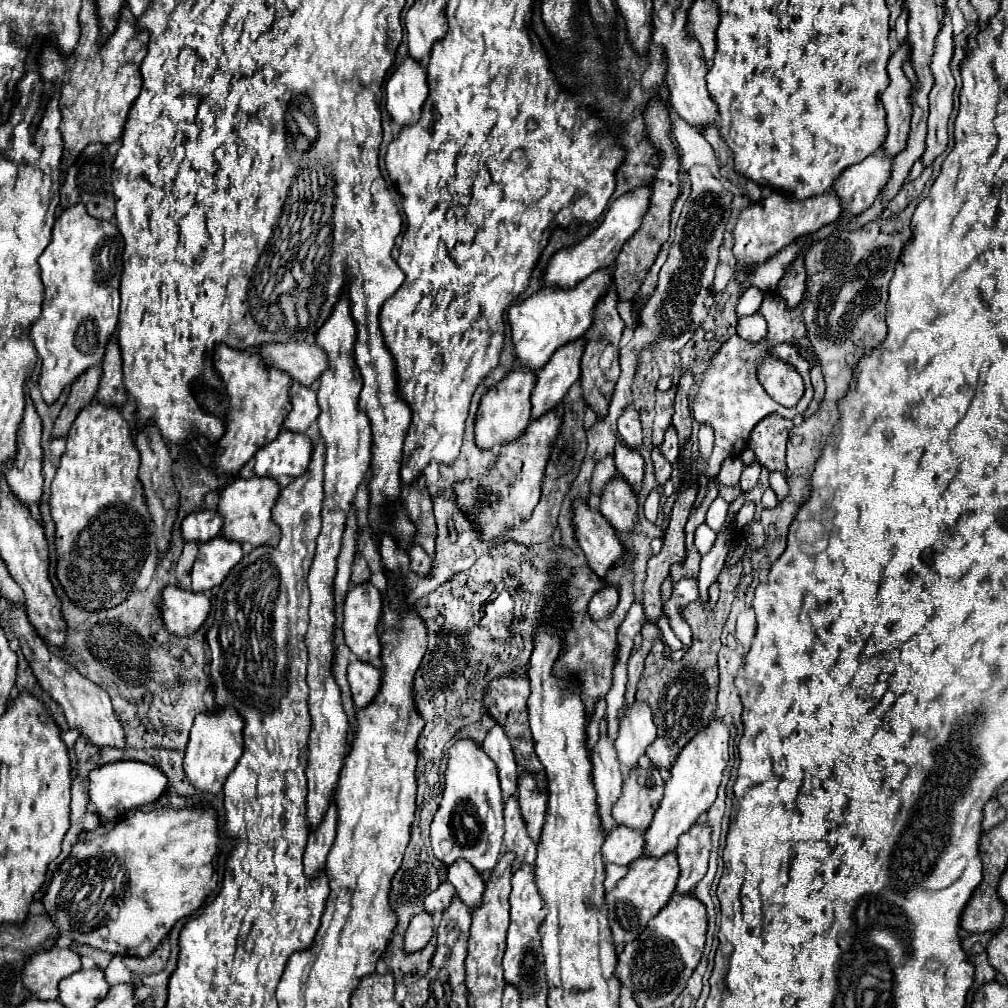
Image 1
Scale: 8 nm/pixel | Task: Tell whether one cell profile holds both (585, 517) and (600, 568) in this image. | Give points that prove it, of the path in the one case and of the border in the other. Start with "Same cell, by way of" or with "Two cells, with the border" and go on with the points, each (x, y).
Same cell, by way of (595, 553), (596, 565)

